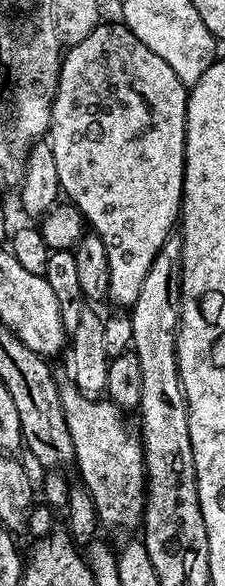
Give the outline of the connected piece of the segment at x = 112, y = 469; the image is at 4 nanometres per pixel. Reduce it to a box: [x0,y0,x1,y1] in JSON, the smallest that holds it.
[59,379,147,529]

